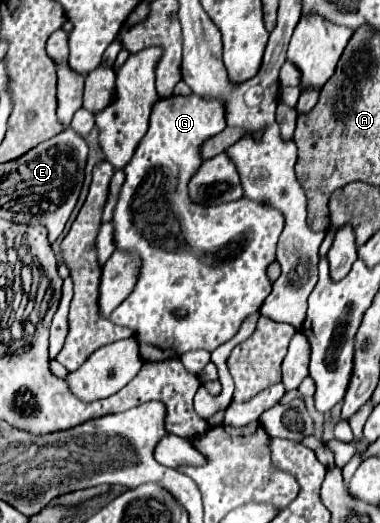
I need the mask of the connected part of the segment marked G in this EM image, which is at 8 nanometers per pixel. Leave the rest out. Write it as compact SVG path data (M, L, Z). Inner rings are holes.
M197 95L159 99L151 109L145 137L137 145L131 161L123 167L125 183L121 185L111 219L115 227L113 243L115 251L137 253L141 267L135 289L111 313L109 321L133 329L143 361L165 361L197 349L215 351L219 345L237 335L241 323L251 313L259 313L267 293L271 291L271 281L267 279L265 269L271 261L275 261L275 245L283 229L283 215L277 209L251 199L203 207L195 205L187 197L187 179L197 171L197 165L201 165L201 143L223 129L225 117L219 101L207 101ZM179 309L185 311L183 317L175 313Z

